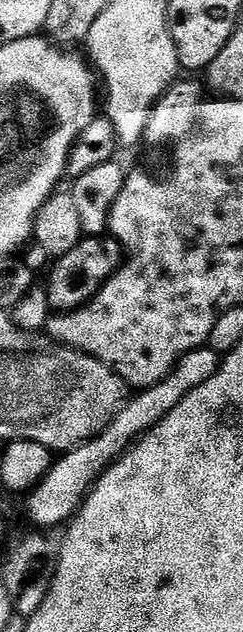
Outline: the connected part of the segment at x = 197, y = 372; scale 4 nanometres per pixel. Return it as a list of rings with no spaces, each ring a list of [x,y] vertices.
[[[210,348],[194,350],[185,355],[163,380],[140,389],[136,398],[128,397],[115,413],[114,420],[96,438],[89,439],[76,450],[66,451],[52,461],[47,475],[26,495],[28,516],[39,526],[62,527],[70,523],[104,470],[115,459],[123,457],[136,439],[154,428],[165,416],[169,416],[169,412],[173,412],[173,408],[177,408],[177,404],[181,404],[181,400],[185,400],[193,388],[201,388],[201,384],[205,384],[205,380],[217,372],[220,361],[221,356]]]

